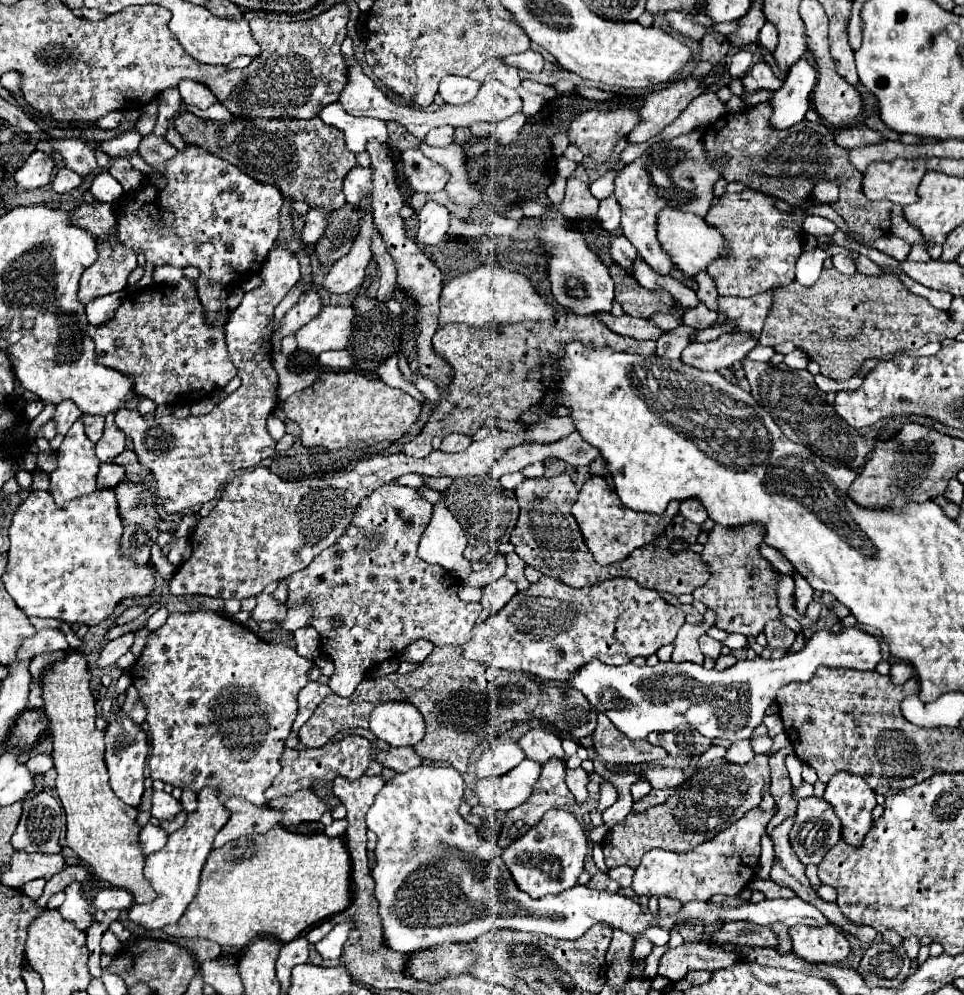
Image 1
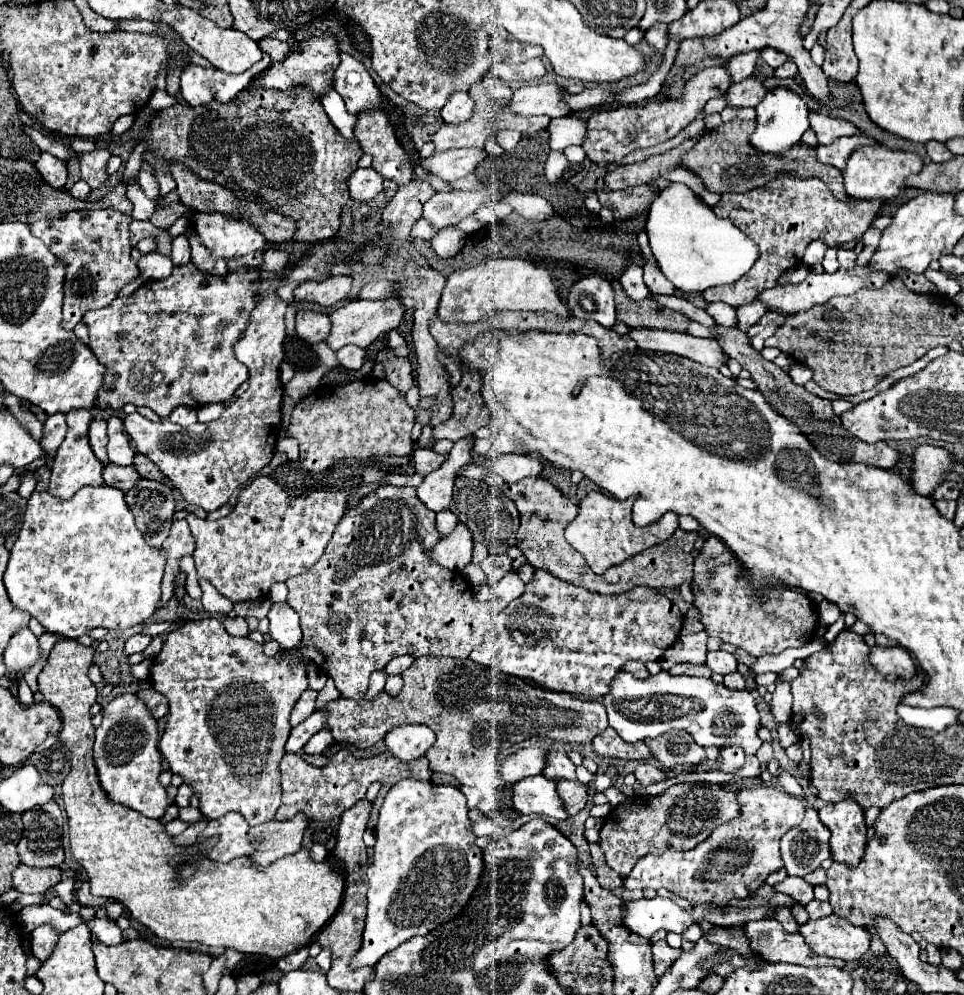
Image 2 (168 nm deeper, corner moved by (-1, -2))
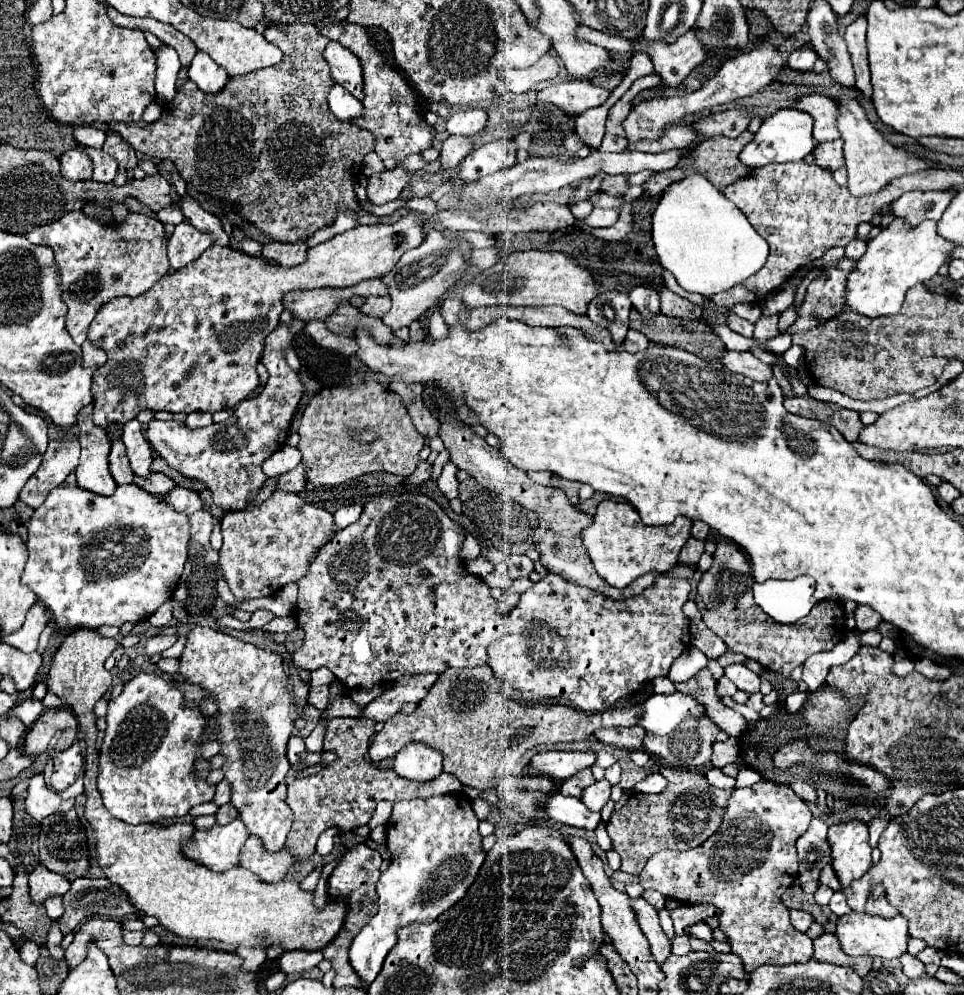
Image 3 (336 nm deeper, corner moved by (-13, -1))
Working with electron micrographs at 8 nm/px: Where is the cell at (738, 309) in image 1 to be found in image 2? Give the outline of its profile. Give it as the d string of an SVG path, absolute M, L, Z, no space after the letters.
M841 267L833 275L829 275L829 273L823 273L823 275L809 273L803 283L797 283L797 285L789 283L789 285L777 285L773 289L765 289L763 293L757 295L757 301L761 301L767 307L767 311L777 311L777 313L783 313L783 315L791 315L791 313L807 311L815 305L827 303L835 295L853 295L861 289L881 289L889 279L893 279L893 277L887 277L887 273L871 273L871 269L867 269L867 267L853 267L853 269L843 269Z

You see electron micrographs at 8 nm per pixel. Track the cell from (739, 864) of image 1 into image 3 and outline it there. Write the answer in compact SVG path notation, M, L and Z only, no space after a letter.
M759 780L749 788L737 788L729 796L723 822L713 836L709 836L701 846L685 852L661 850L659 854L651 856L647 866L639 874L639 884L643 888L661 892L665 898L675 898L683 904L711 904L719 908L719 930L723 930L729 938L731 952L739 954L747 974L763 964L785 966L795 962L807 962L813 956L813 940L791 926L789 908L781 902L781 896L787 888L795 884L799 866L795 840L807 830L811 818L813 814L809 806L793 792L789 784Z

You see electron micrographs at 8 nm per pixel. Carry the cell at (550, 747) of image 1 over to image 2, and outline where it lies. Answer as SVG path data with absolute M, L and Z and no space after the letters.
M547 751L547 765L543 767L543 777L551 781L559 779L575 779L575 765L565 753L559 751Z

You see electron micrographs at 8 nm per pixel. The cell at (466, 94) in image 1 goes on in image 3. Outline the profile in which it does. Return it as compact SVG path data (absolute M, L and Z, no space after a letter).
M481 108L457 110L445 122L445 128L451 136L473 136L479 134L485 126L487 126L487 114Z

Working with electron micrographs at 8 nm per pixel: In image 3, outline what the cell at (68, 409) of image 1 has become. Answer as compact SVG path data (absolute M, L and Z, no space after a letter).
M61 434L57 440L49 442L47 452L43 454L41 468L27 480L19 500L31 508L39 508L47 494L61 486L65 478L75 472L79 464L79 442L73 434Z

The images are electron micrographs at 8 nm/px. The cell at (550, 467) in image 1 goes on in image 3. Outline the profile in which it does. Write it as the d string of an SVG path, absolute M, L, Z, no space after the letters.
M551 476L551 486L563 490L573 504L579 500L579 488L581 488L579 482L571 482L571 480L565 480L565 478L559 478L559 476Z

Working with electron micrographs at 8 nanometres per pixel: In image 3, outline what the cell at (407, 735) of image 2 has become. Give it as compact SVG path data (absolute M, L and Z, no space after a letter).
M409 744L395 756L393 770L407 780L429 782L441 774L443 756L425 744Z

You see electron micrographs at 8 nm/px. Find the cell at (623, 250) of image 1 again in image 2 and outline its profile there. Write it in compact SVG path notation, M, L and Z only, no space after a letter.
M629 263L629 267L619 277L619 283L623 285L625 293L633 301L641 301L641 299L649 297L649 289L647 289L647 285L643 285L643 269L637 263Z

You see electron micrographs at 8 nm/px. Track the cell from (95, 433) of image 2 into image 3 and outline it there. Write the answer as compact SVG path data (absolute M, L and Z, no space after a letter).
M115 440L113 446L111 446L111 454L109 454L109 468L111 468L111 474L117 482L117 486L121 484L133 484L133 472L131 472L131 466L129 466L129 460L125 456L125 448L123 448L123 442L121 440Z

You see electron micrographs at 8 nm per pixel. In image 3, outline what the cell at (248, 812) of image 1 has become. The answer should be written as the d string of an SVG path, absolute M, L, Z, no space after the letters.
M233 820L225 826L215 824L209 830L195 830L191 844L183 846L185 858L203 864L215 872L225 872L239 864L239 852L249 832L241 820Z

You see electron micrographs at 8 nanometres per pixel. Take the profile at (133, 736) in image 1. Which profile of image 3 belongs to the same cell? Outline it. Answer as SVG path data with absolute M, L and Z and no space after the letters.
M143 670L137 672L129 682L125 682L123 692L115 700L109 700L107 706L107 730L97 776L97 788L103 796L105 808L127 824L155 824L165 818L185 816L193 806L211 802L217 784L209 784L195 776L195 762L199 760L199 746L203 744L201 736L205 730L207 718L199 712L199 708L195 708L195 704L187 704L187 700L183 700L183 692L175 688L173 680L165 680L159 674Z

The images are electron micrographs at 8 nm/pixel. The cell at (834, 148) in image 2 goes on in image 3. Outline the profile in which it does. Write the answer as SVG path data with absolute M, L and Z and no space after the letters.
M843 140L817 144L815 150L813 150L813 156L815 156L815 164L821 166L823 170L829 170L829 172L845 166L845 160L843 160Z

